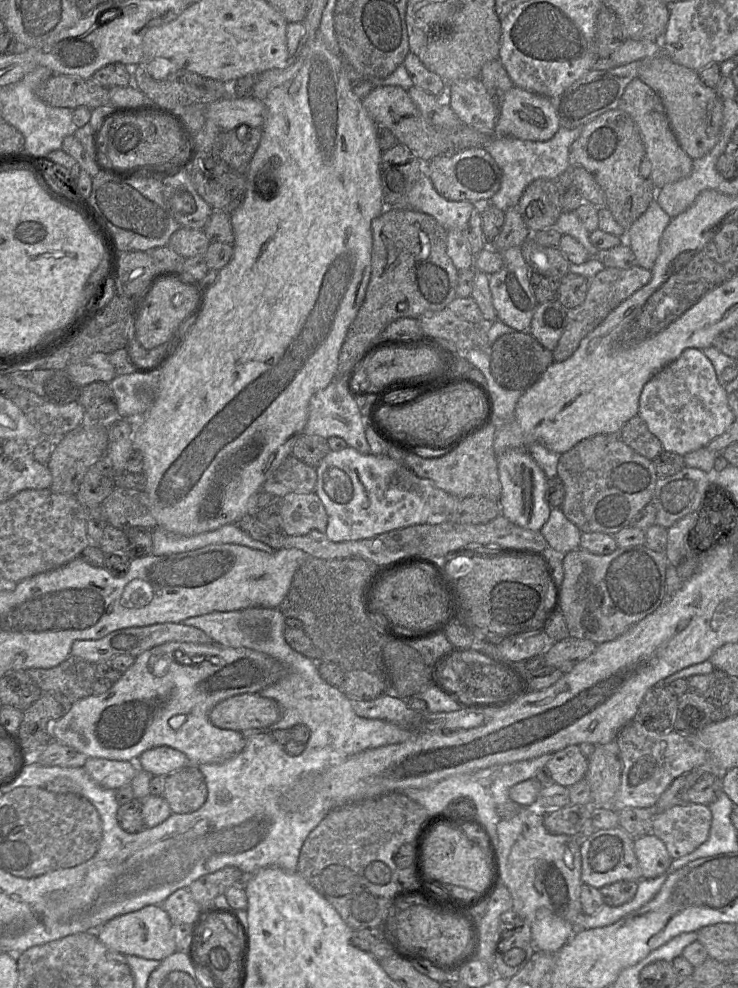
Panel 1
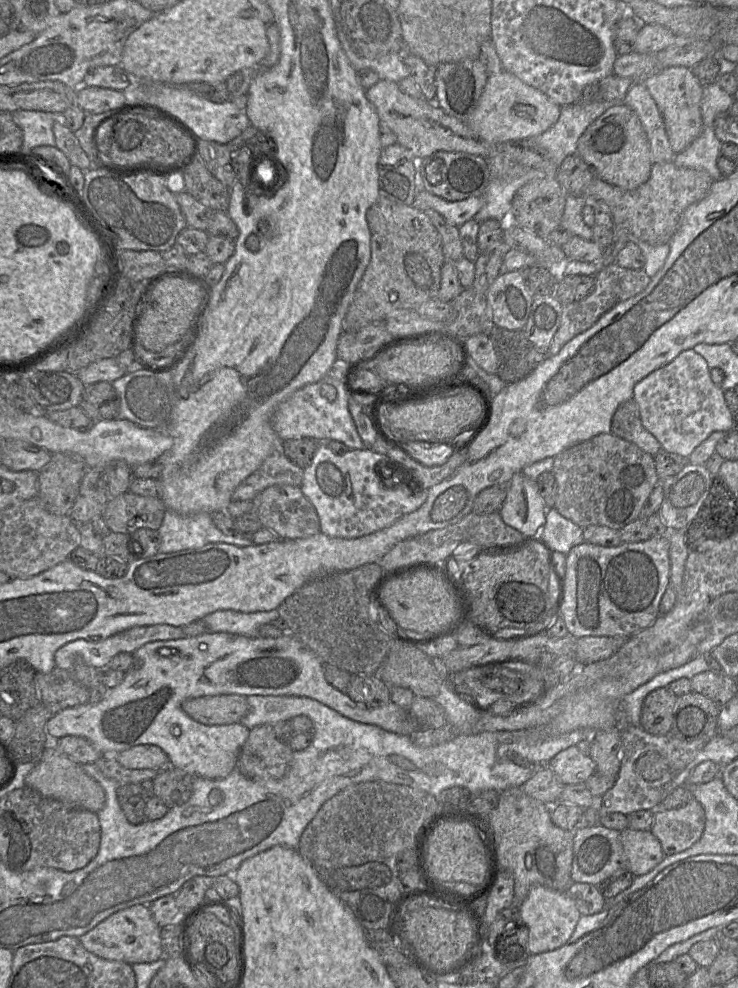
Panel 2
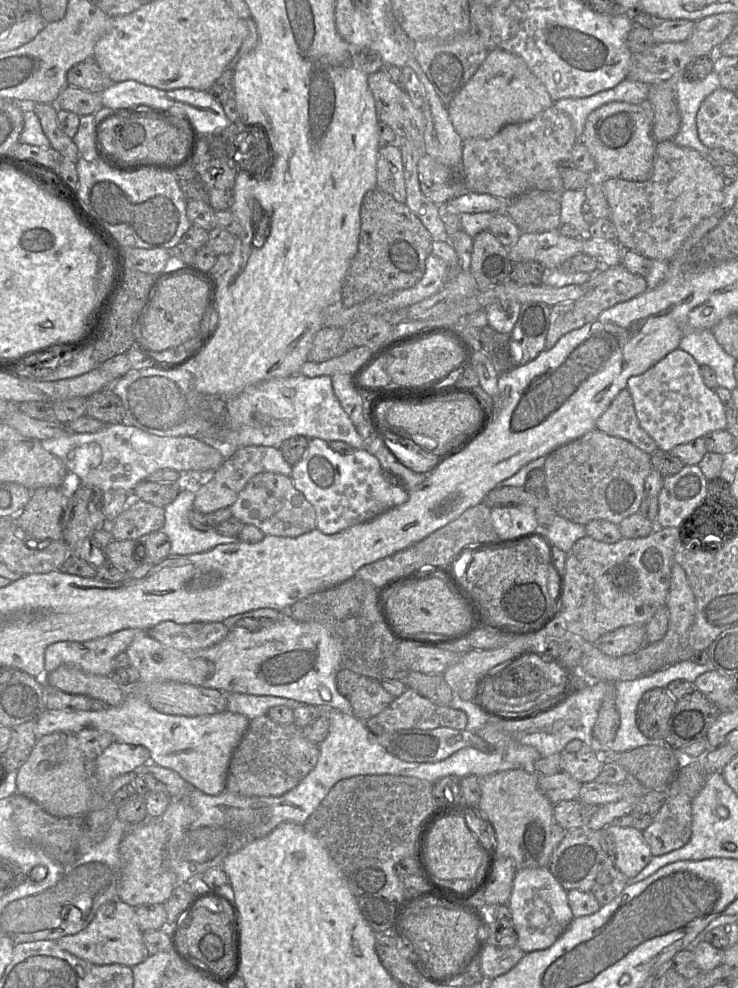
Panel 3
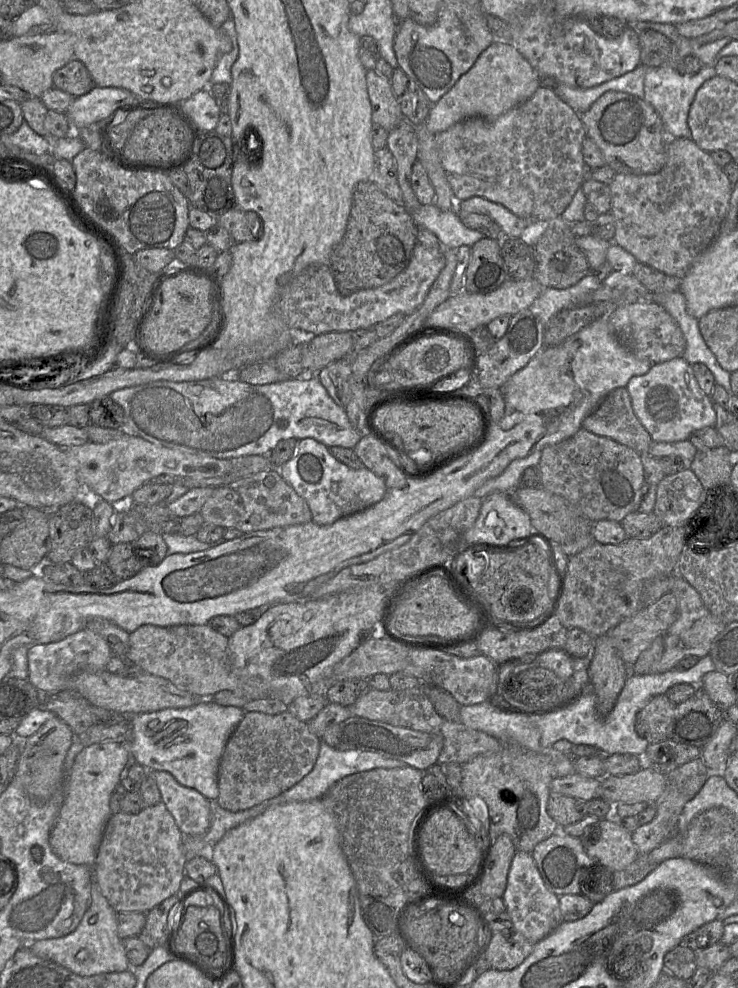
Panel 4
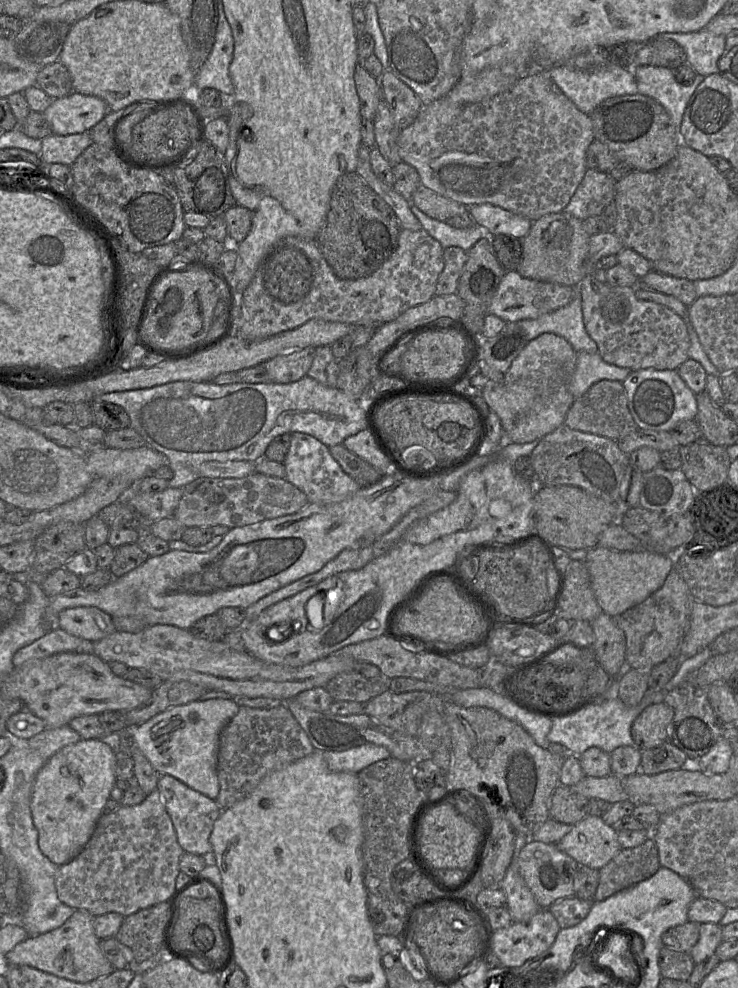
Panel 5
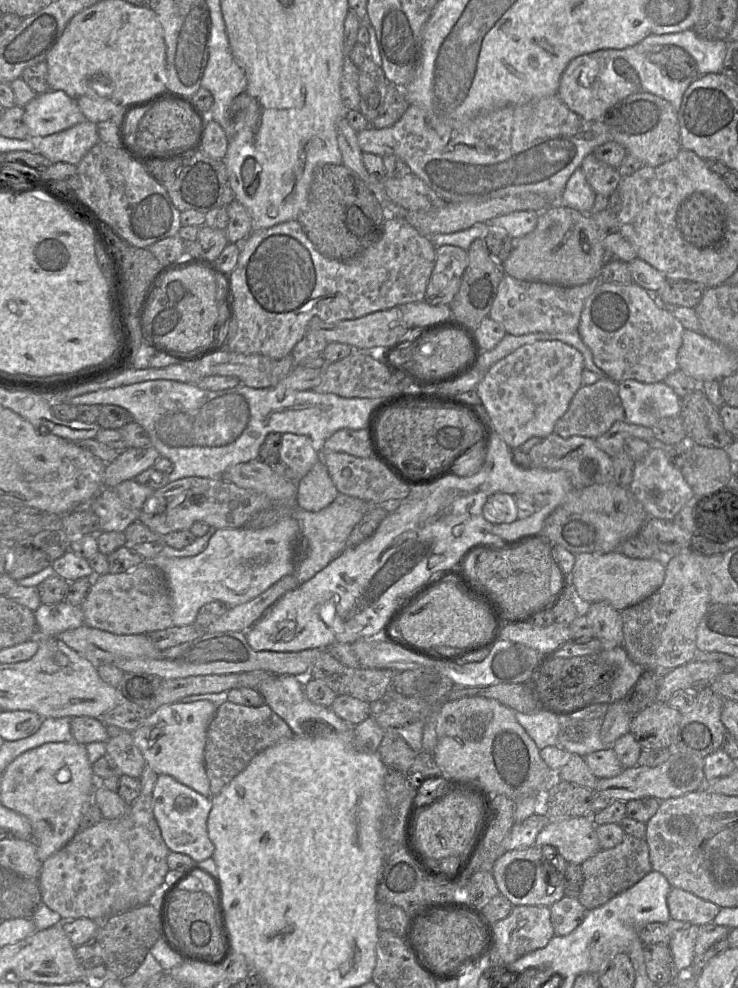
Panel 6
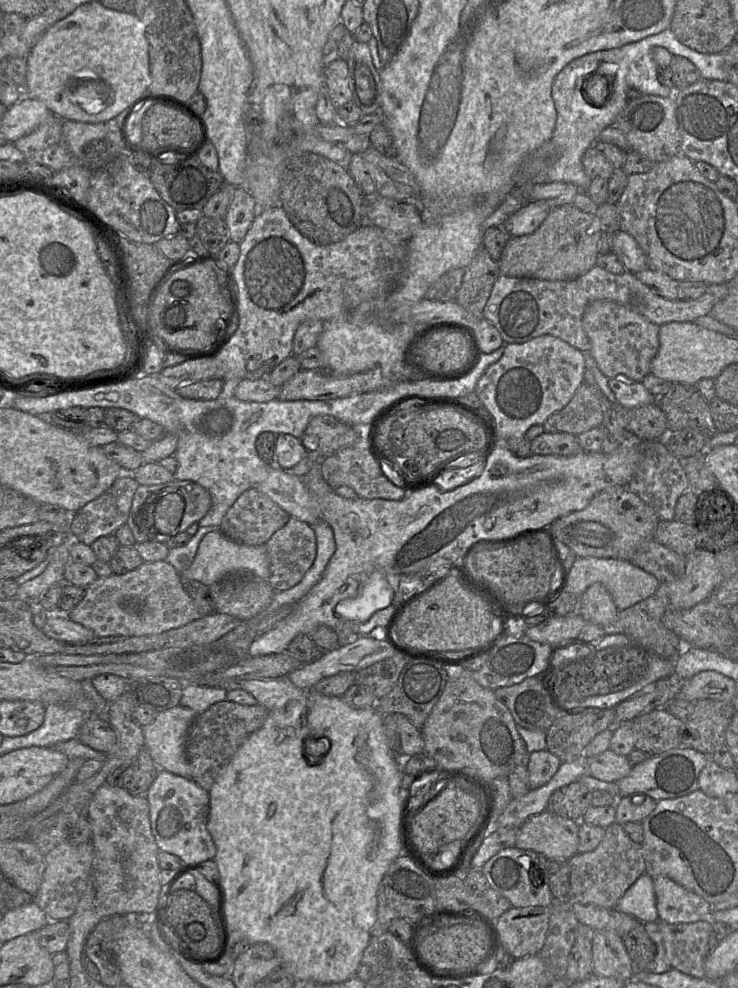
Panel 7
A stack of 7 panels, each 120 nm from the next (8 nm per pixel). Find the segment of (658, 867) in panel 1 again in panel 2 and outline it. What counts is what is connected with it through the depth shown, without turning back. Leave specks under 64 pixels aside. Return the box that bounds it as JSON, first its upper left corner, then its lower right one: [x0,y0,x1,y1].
[620,827,665,876]

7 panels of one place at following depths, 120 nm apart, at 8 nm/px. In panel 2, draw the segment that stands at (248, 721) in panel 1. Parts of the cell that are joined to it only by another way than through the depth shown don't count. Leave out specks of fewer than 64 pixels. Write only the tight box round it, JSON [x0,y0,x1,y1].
[182,694,249,725]

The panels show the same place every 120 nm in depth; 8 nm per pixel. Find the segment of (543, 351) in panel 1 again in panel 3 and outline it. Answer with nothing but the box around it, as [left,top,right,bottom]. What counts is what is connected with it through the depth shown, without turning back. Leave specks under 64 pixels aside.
[479,324,515,374]

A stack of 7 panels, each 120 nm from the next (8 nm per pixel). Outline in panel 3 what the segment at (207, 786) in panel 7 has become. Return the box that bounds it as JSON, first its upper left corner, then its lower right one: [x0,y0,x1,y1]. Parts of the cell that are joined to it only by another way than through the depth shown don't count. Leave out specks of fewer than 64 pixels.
[225,715,319,797]

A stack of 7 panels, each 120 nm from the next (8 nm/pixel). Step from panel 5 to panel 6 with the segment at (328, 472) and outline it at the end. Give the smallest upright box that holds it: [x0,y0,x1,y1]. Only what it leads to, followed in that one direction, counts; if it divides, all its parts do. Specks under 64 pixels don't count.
[279,433,319,482]

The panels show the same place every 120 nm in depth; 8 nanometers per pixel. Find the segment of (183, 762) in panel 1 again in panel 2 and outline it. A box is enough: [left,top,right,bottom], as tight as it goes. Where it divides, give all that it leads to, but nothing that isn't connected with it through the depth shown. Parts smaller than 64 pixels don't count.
[114,744,169,771]

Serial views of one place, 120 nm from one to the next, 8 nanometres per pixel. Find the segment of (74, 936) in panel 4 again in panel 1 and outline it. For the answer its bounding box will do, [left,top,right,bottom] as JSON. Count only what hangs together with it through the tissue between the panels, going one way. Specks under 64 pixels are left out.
[95,905,177,961]

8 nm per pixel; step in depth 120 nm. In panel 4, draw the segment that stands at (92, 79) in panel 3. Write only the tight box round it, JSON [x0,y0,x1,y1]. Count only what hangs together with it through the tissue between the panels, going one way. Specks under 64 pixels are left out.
[52,59,95,97]

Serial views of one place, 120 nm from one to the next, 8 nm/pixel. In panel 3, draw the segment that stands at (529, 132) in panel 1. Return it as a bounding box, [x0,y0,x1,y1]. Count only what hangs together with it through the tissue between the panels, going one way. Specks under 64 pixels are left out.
[447,47,554,140]

